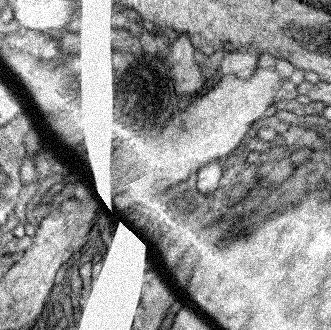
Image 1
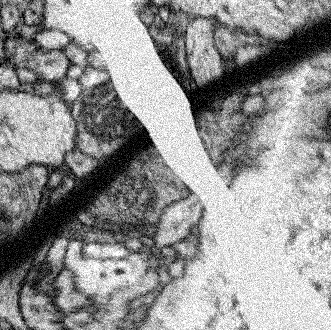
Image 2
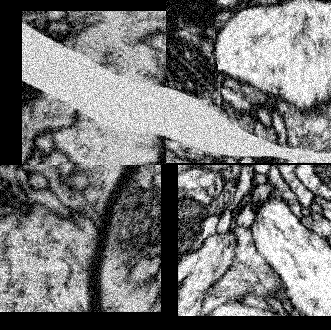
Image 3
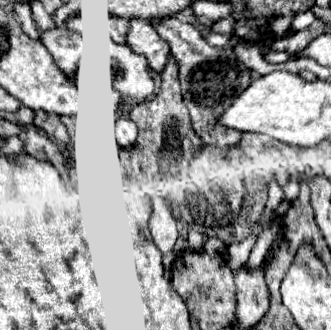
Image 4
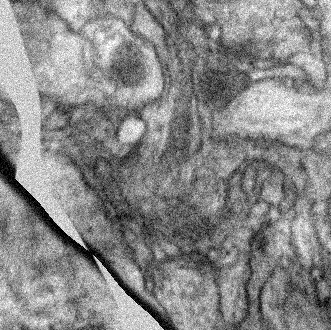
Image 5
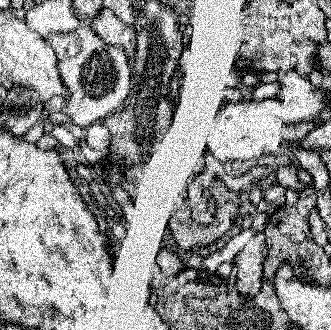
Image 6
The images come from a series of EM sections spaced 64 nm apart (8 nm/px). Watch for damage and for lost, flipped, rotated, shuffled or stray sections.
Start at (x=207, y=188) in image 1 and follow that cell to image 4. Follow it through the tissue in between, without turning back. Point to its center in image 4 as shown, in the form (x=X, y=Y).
(x=125, y=134)

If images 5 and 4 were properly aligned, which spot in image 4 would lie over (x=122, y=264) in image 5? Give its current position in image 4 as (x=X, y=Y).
(x=149, y=247)

